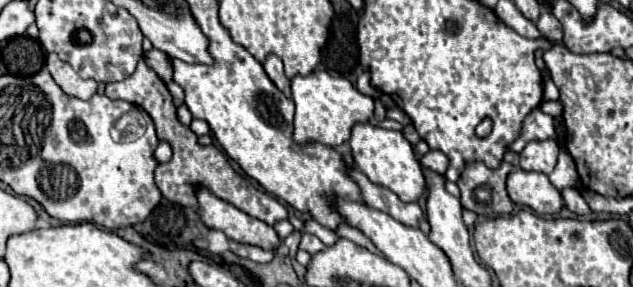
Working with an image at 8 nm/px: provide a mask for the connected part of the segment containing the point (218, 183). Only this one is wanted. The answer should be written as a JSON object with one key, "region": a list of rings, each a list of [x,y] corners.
{"region":[[[143,60],[137,64],[137,70],[129,78],[125,78],[121,82],[107,84],[105,94],[113,100],[125,100],[125,102],[131,100],[135,106],[141,106],[151,116],[155,130],[157,130],[157,138],[161,142],[167,142],[173,148],[173,158],[167,164],[159,164],[155,170],[155,184],[167,200],[171,200],[179,206],[197,206],[193,184],[199,182],[199,184],[207,186],[219,198],[231,202],[233,206],[247,212],[249,216],[267,222],[269,226],[273,226],[279,220],[287,220],[287,208],[277,198],[273,198],[271,194],[255,188],[247,178],[241,178],[239,174],[235,174],[233,168],[229,166],[225,154],[219,148],[199,146],[197,136],[191,132],[191,128],[183,126],[177,120],[175,106],[173,106],[173,100],[171,100],[167,86]]]}

